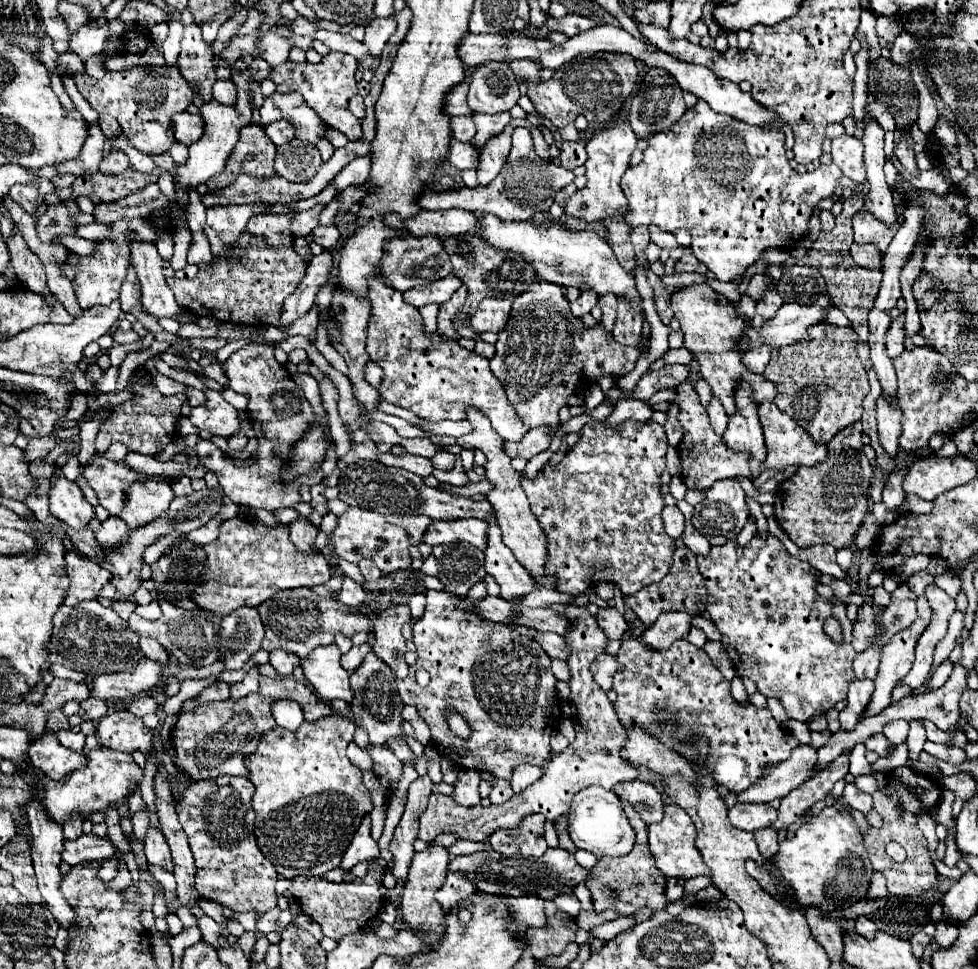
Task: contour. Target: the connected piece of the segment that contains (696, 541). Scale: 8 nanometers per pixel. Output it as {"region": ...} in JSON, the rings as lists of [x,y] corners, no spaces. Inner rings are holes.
{"region":[[[686,521],[684,533],[682,533],[682,541],[684,541],[684,545],[686,545],[690,551],[694,551],[696,555],[706,555],[706,553],[710,553],[710,543],[708,543],[708,539],[706,539],[704,535],[700,535],[688,521]]]}

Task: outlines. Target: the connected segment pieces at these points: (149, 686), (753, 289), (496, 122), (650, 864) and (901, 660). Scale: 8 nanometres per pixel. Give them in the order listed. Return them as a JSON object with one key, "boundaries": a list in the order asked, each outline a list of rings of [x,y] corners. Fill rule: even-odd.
{"boundaries":[[[[142,659],[136,665],[136,669],[94,677],[92,695],[98,699],[106,699],[106,701],[134,699],[136,695],[140,695],[144,691],[152,691],[160,683],[162,671],[164,671],[162,663]]],[[[758,275],[758,279],[752,279],[752,281],[748,283],[746,293],[748,293],[754,301],[758,301],[758,299],[764,295],[764,285],[768,285],[768,281],[772,281],[768,275]]],[[[474,113],[474,121],[476,121],[476,127],[478,127],[478,133],[474,137],[474,147],[484,147],[486,141],[498,133],[504,131],[504,127],[510,123],[510,113],[496,113],[496,115],[480,115],[480,113]]],[[[622,801],[622,805],[630,819],[630,825],[636,831],[636,845],[632,853],[624,857],[602,857],[594,867],[594,897],[592,897],[594,911],[602,913],[610,907],[616,907],[618,915],[634,915],[638,909],[644,909],[644,907],[650,907],[654,911],[666,909],[668,905],[668,899],[664,895],[666,877],[656,869],[654,857],[648,849],[648,827],[640,819],[640,815],[632,809],[632,805],[628,805],[626,801]],[[612,893],[614,893],[614,901],[612,901]]],[[[920,597],[916,623],[910,625],[906,631],[900,631],[898,635],[894,635],[890,639],[890,643],[882,649],[880,671],[878,671],[878,677],[874,679],[876,691],[868,703],[868,709],[864,709],[864,715],[860,719],[874,717],[892,703],[892,697],[890,697],[892,689],[912,669],[914,645],[930,621],[932,621],[932,609],[930,609],[928,601],[924,597]]]]}

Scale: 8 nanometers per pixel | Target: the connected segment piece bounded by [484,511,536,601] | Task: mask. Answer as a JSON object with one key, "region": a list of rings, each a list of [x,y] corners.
{"region":[[[492,511],[486,517],[488,523],[488,547],[484,551],[486,555],[486,571],[494,577],[494,581],[500,585],[500,595],[504,599],[512,599],[512,595],[526,595],[536,589],[532,583],[528,571],[516,561],[512,551],[502,543],[502,531],[496,523],[496,513]]]}

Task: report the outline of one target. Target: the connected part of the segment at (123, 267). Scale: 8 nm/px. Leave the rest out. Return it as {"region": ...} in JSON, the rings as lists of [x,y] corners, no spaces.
{"region":[[[138,217],[138,219],[120,219],[108,225],[110,227],[110,235],[102,241],[94,243],[94,251],[90,257],[78,257],[78,267],[74,273],[74,293],[78,299],[78,305],[82,309],[90,309],[94,305],[110,305],[112,301],[118,299],[122,281],[126,279],[126,271],[130,265],[130,233],[134,233],[136,237],[144,239],[146,243],[156,243],[156,231],[158,225],[148,223],[148,219]]]}

